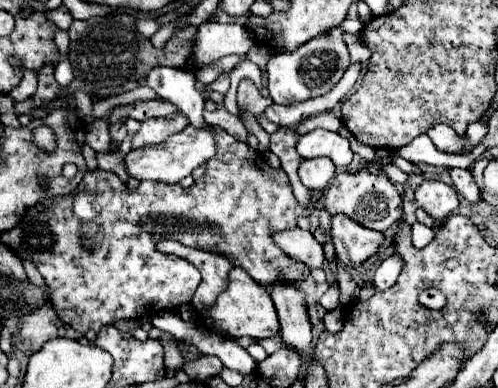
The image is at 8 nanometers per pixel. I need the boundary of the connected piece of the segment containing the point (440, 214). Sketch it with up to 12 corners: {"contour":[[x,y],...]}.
{"contour":[[426,179],[416,203],[438,221],[458,207],[458,193],[444,181]]}

